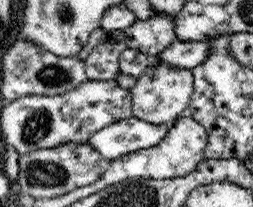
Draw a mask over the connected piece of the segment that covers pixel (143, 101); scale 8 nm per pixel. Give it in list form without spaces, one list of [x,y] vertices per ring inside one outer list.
[[[150,56],[145,74],[137,78],[135,86],[131,89],[133,117],[153,125],[172,126],[186,113],[193,89],[194,78],[189,69],[172,68],[171,64],[164,64],[160,56]]]

